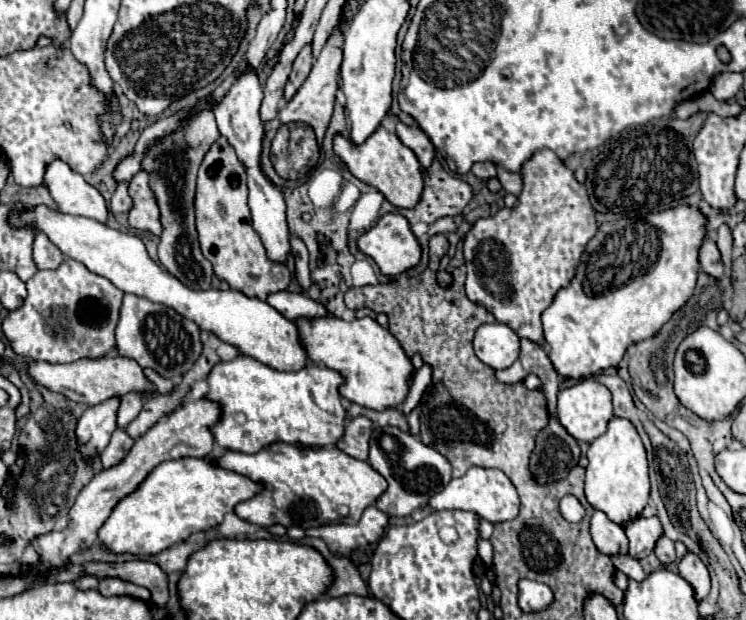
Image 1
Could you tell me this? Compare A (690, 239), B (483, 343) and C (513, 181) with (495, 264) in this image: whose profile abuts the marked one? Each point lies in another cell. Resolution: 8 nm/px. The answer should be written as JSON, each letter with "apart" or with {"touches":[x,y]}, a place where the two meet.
{"A":{"touches":[564,287]},"B":{"touches":[510,328]},"C":{"touches":[521,183]}}

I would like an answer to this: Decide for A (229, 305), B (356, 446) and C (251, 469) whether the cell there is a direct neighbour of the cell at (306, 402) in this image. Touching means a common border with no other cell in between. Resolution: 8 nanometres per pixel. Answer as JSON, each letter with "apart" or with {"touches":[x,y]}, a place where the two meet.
{"A":{"touches":[273,367]},"B":{"touches":[343,433]},"C":{"touches":[274,443]}}

